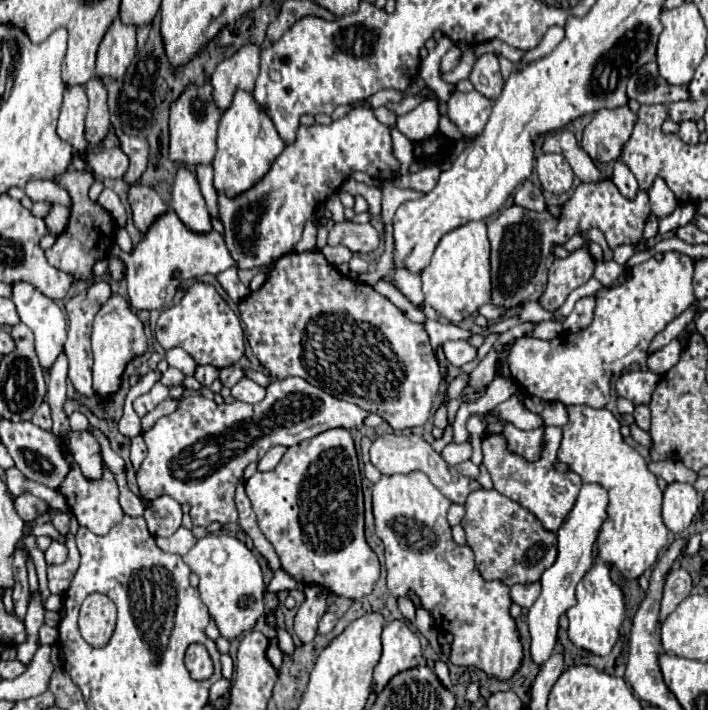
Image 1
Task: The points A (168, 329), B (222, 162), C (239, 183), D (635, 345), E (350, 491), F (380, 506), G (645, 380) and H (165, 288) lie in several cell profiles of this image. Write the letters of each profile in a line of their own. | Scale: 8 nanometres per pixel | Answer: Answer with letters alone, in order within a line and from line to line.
A
B C
D
E
F
G
H

